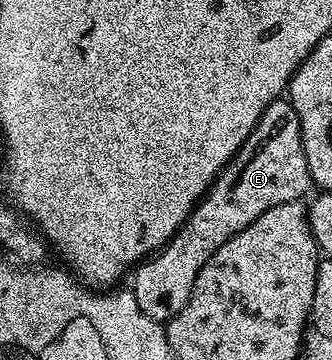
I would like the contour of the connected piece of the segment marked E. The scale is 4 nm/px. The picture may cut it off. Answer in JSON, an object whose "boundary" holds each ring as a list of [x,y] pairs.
{"boundary":[[[284,97],[276,98],[265,109],[237,155],[222,168],[221,175],[175,232],[173,239],[132,271],[131,289],[139,308],[143,308],[151,320],[168,323],[180,312],[183,304],[187,304],[203,264],[207,264],[207,260],[211,260],[211,256],[215,256],[215,252],[219,252],[231,236],[243,232],[247,224],[259,220],[267,208],[304,199],[308,190],[311,190],[311,179],[307,156],[303,152],[299,116]]]}

